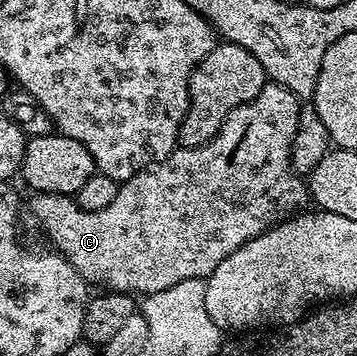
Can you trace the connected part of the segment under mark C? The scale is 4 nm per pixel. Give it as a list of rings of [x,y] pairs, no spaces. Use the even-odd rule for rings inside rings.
[[[267,81],[256,100],[240,104],[224,120],[220,132],[203,146],[176,148],[165,160],[119,185],[116,200],[100,212],[84,212],[68,194],[35,193],[30,214],[50,237],[49,245],[80,272],[91,287],[106,292],[145,296],[164,292],[180,280],[207,279],[232,252],[297,215],[308,202],[308,186],[290,169],[290,149],[298,131],[300,100],[288,88]]]

